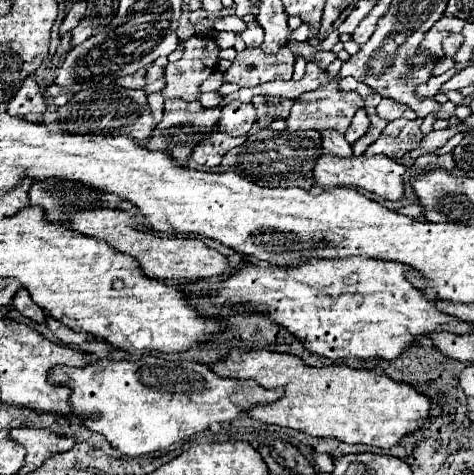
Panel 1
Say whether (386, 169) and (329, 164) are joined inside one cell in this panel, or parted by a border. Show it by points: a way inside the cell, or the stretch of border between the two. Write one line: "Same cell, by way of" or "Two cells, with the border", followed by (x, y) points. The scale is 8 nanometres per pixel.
Same cell, by way of (345, 171)

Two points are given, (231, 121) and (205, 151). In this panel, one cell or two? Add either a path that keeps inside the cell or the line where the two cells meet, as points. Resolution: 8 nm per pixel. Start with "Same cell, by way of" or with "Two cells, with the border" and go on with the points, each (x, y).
Two cells, with the border (219, 129), (222, 132), (226, 132), (226, 134), (231, 134), (235, 137), (239, 135), (248, 135)

